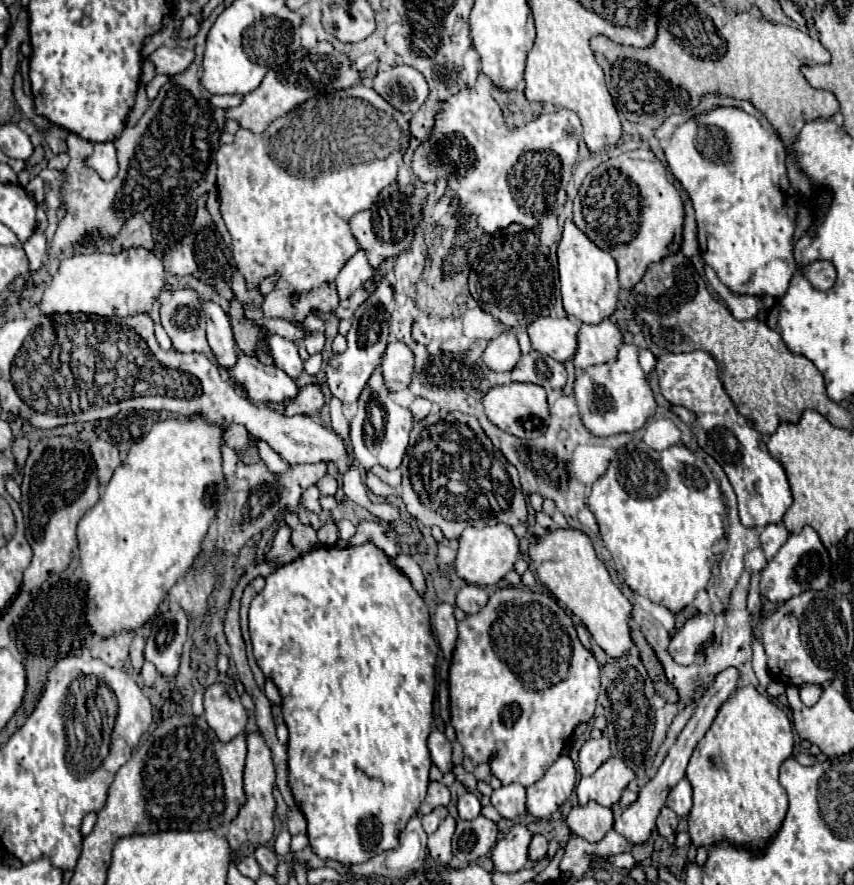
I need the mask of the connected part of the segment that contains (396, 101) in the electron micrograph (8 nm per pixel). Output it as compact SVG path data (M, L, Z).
M405 64L381 68L375 74L373 90L381 98L385 98L393 108L407 116L415 114L429 94L427 82L421 76L421 72Z

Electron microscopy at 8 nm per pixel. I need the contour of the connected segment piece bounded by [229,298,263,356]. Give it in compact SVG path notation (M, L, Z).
M229 300L229 320L231 320L231 326L233 326L233 336L235 336L235 342L237 342L237 348L241 352L249 352L249 356L255 354L255 344L257 340L263 336L263 332L249 320L243 318L243 308L237 300Z

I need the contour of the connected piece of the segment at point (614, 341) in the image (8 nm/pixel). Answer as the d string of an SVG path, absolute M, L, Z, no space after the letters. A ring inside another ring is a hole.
M609 318L601 320L599 324L581 324L573 364L577 370L581 370L593 364L603 364L605 360L613 360L621 344L621 330Z

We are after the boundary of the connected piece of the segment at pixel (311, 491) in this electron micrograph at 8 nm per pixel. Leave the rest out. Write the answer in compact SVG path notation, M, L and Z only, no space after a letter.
M313 486L313 488L307 488L305 492L303 492L303 498L301 498L301 504L303 504L303 508L305 510L309 510L309 512L315 512L315 514L319 514L321 512L321 504L319 504L319 490L317 490L317 486Z

